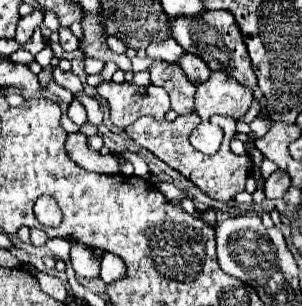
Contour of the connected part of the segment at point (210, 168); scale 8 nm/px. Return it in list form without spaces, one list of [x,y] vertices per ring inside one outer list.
[[[195,112],[185,114],[185,116],[177,116],[177,120],[173,120],[173,122],[155,122],[155,118],[143,116],[137,122],[133,122],[131,126],[127,126],[125,132],[137,146],[147,148],[157,158],[161,158],[165,164],[169,164],[173,170],[181,172],[199,190],[203,190],[209,198],[219,200],[219,202],[229,202],[229,200],[235,198],[235,194],[245,190],[245,182],[247,182],[247,178],[249,178],[251,170],[253,170],[253,162],[251,162],[249,156],[237,156],[229,148],[229,140],[235,136],[235,120],[231,120],[227,116],[211,118],[211,124],[221,126],[221,130],[225,132],[223,144],[221,144],[221,148],[219,148],[219,152],[215,156],[207,156],[207,154],[195,150],[189,144],[191,130],[195,130],[199,124],[201,124],[201,118]]]

